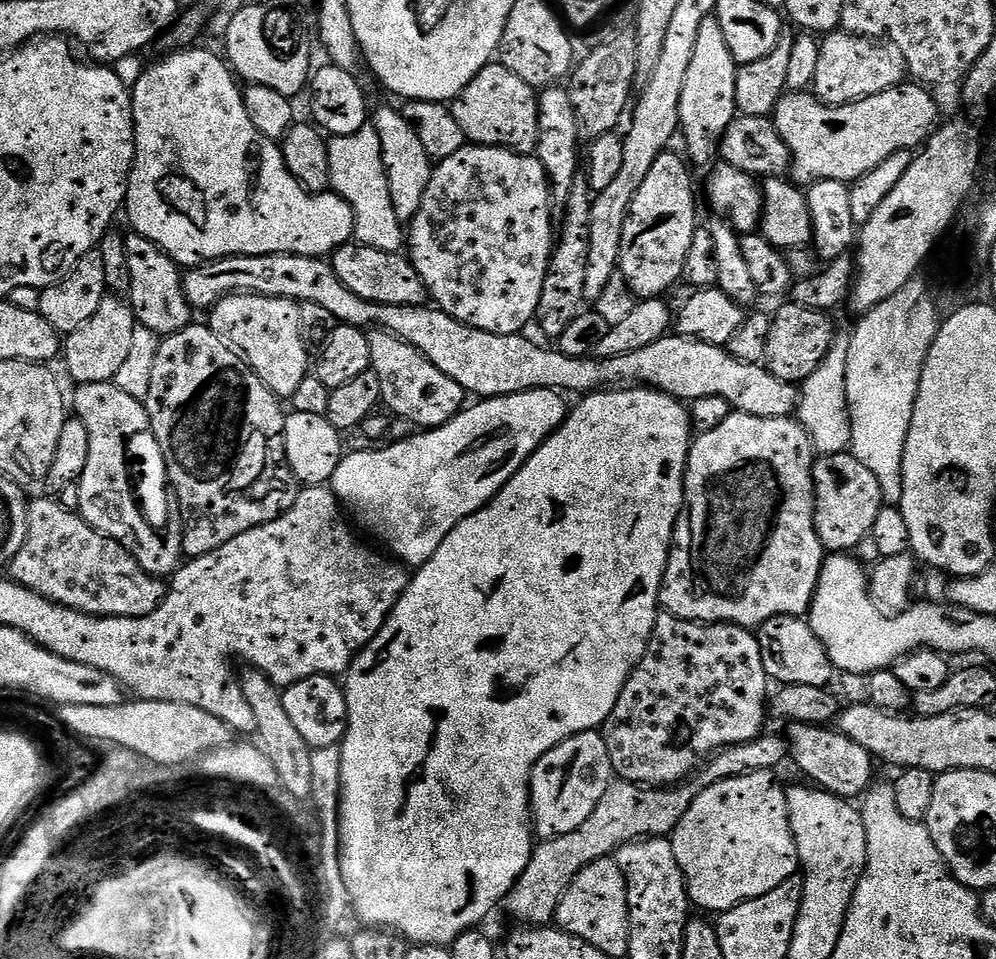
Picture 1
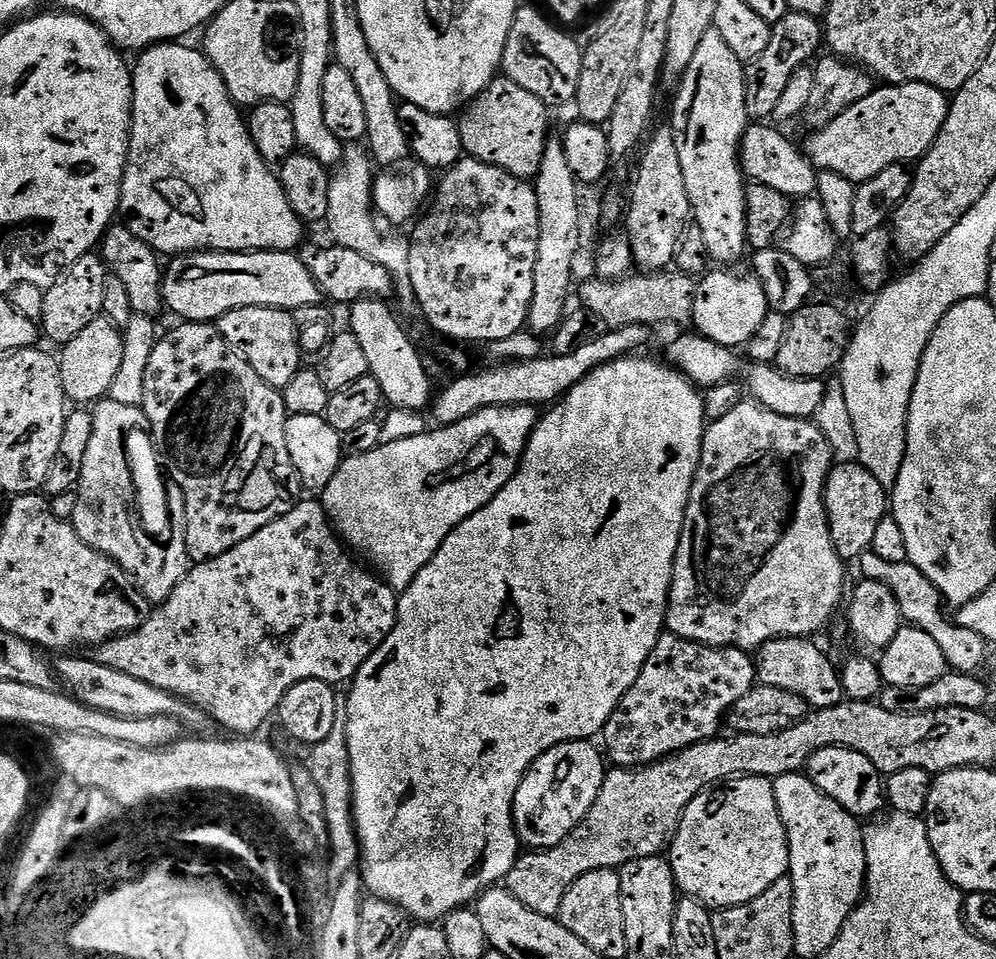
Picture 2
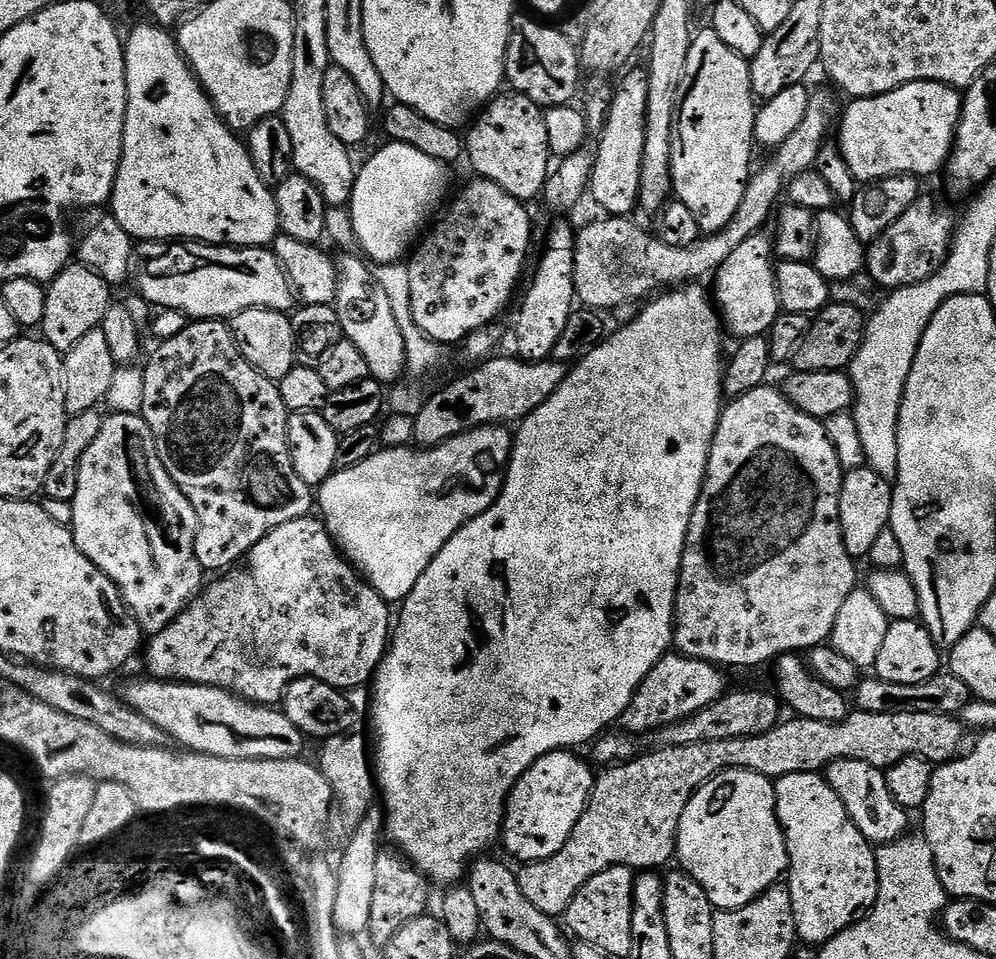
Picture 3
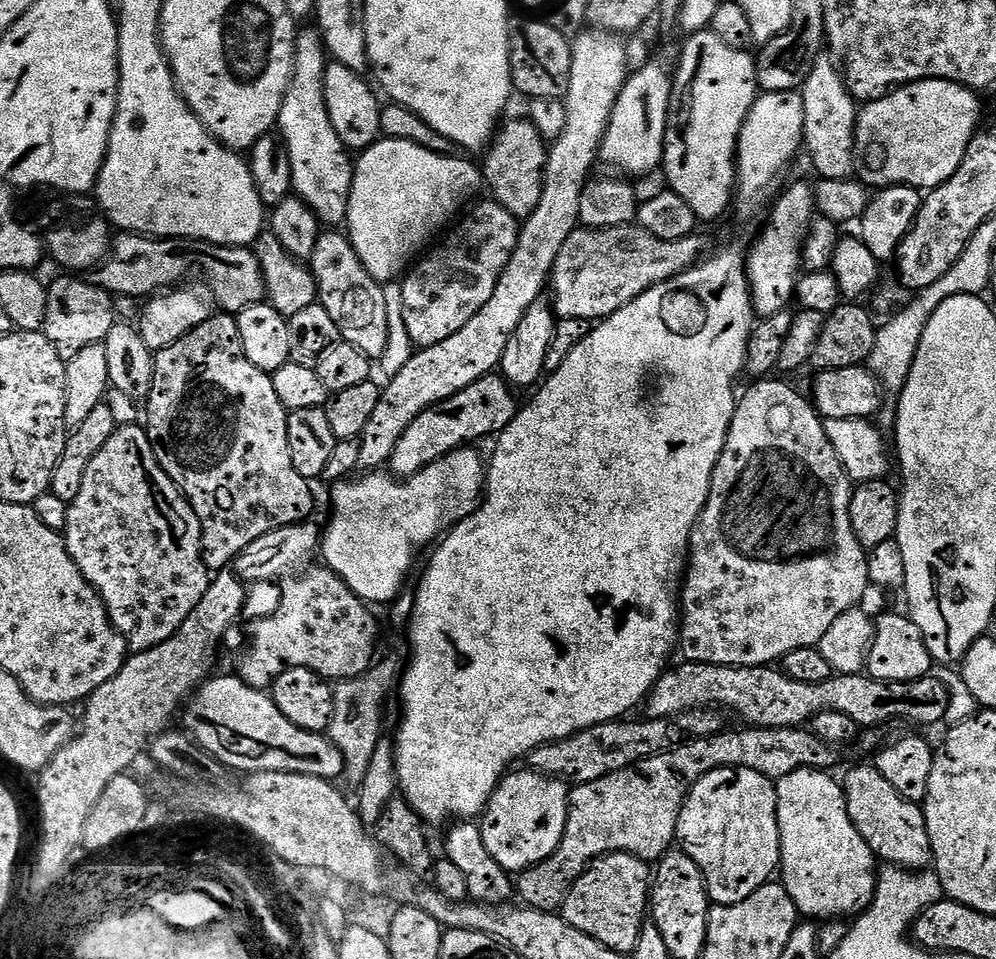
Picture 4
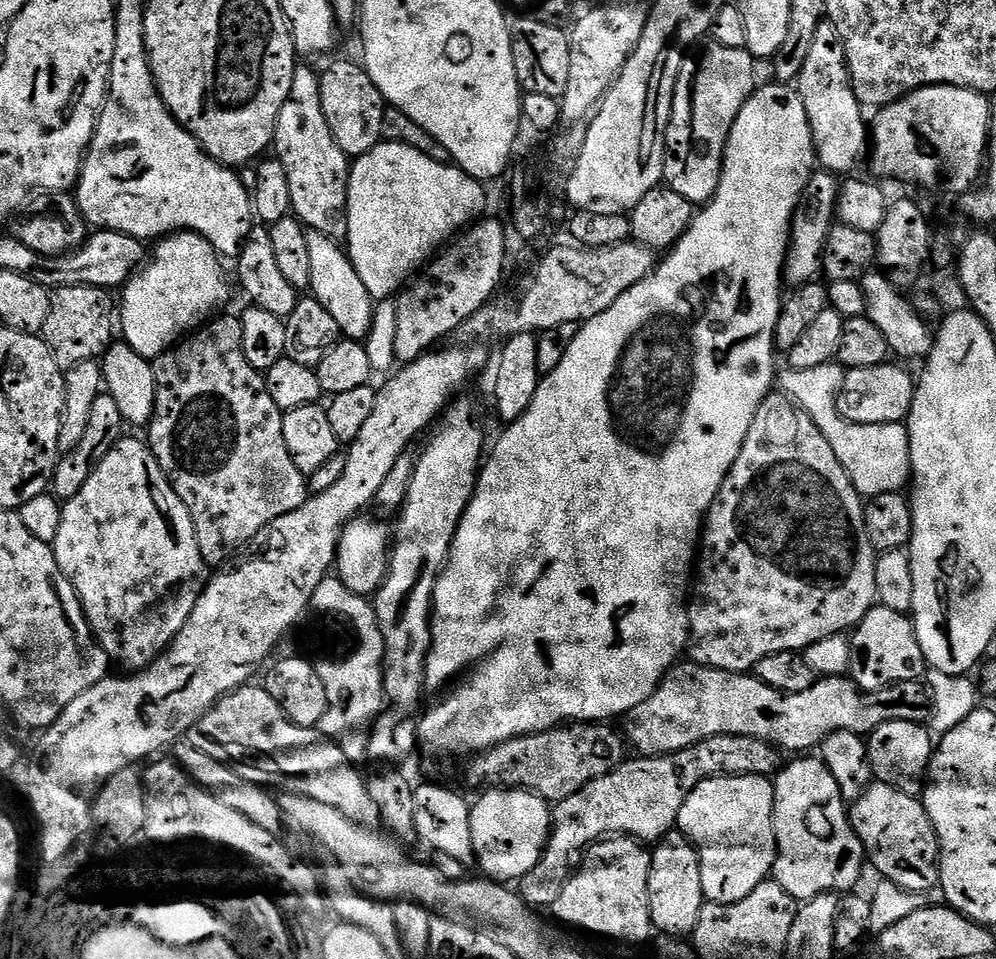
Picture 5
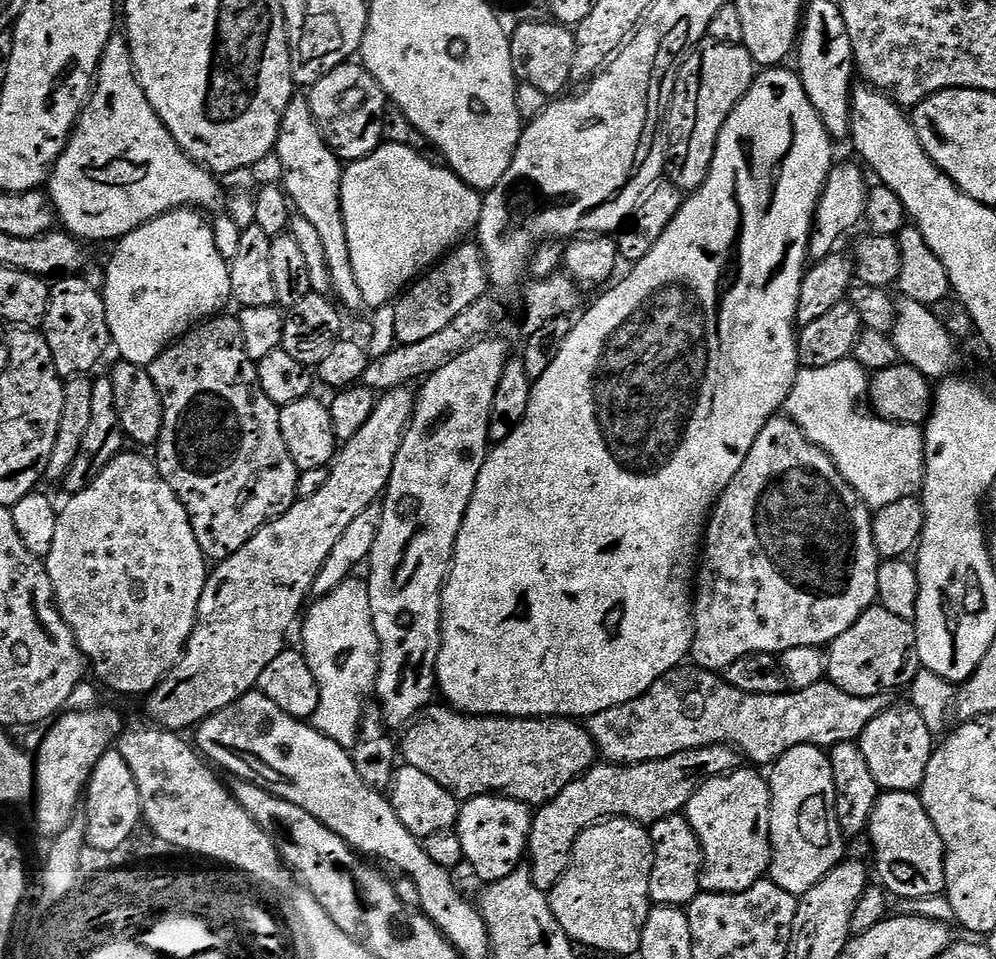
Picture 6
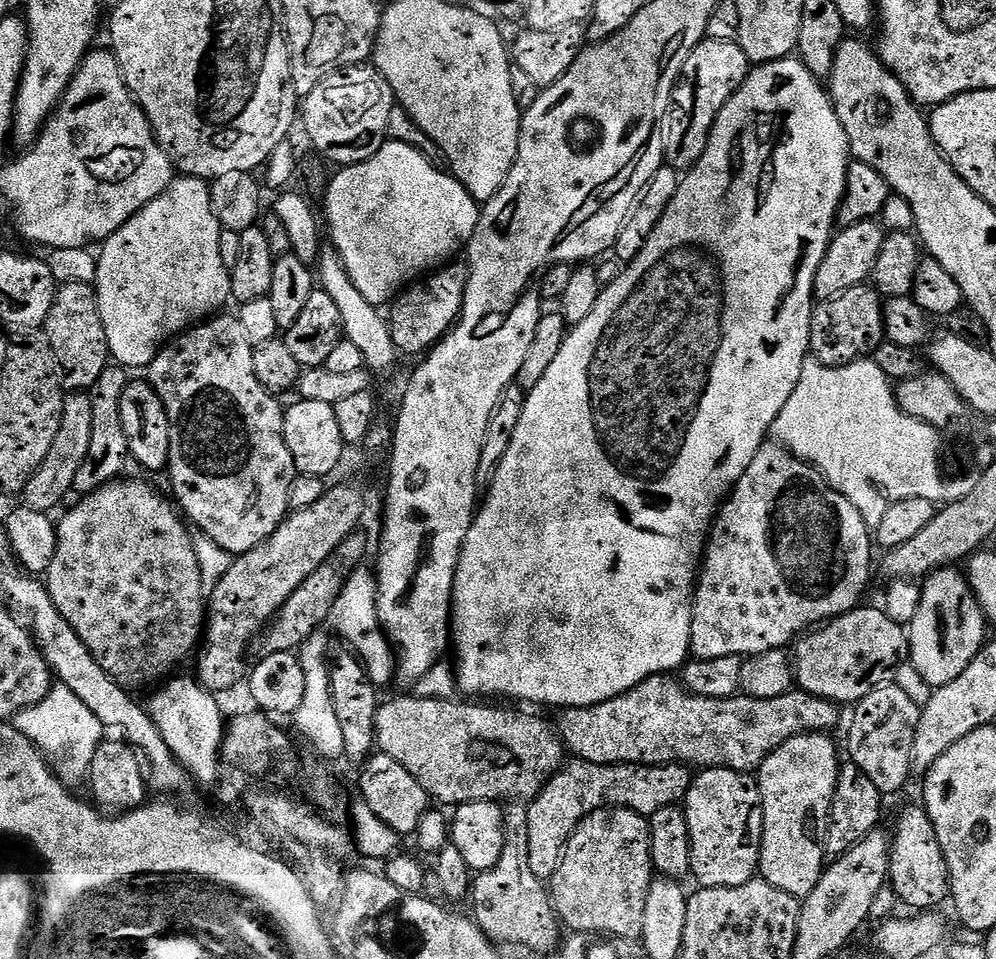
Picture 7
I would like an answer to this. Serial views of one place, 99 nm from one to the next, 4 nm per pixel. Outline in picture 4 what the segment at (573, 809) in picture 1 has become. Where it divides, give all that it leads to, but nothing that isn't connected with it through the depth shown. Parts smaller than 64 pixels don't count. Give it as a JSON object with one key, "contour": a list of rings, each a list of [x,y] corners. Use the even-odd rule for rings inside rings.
{"contour":[[[509,771],[488,799],[478,820],[486,850],[490,850],[494,862],[509,874],[519,874],[550,858],[550,854],[558,850],[566,830],[569,785],[544,772],[527,771]]]}

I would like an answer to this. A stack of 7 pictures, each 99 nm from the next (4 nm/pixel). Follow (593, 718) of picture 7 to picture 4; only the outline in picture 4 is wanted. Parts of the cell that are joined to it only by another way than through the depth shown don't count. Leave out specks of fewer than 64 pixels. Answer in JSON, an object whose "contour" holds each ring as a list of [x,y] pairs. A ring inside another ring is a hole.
{"contour":[[[687,663],[681,668],[669,667],[656,681],[646,697],[649,717],[666,718],[688,708],[719,706],[724,710],[733,708],[748,726],[799,728],[818,713],[831,710],[846,714],[857,726],[864,726],[884,723],[891,718],[892,708],[897,708],[902,715],[920,724],[936,724],[945,719],[950,706],[947,687],[932,674],[906,682],[876,680],[867,674],[836,674],[821,684],[803,684],[790,679],[776,666]]]}

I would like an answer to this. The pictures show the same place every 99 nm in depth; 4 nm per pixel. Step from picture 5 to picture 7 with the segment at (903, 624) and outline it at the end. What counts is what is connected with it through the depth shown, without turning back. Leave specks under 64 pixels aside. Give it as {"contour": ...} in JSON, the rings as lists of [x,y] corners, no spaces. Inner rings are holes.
{"contour":[[[857,606],[852,611],[829,620],[827,624],[809,631],[795,641],[794,680],[799,691],[809,692],[823,700],[830,700],[837,706],[855,706],[883,684],[893,683],[896,671],[910,656],[910,632],[907,627],[884,613],[883,607],[864,608]]]}

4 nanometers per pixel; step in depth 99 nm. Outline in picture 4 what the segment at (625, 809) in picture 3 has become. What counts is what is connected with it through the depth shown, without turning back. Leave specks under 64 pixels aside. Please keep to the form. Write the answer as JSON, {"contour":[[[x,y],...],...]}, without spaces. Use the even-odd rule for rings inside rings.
{"contour":[[[740,726],[737,732],[725,730],[716,732],[713,736],[698,736],[695,740],[675,745],[659,752],[656,756],[648,756],[629,768],[623,768],[589,784],[573,787],[568,794],[566,830],[562,834],[562,842],[558,850],[554,850],[550,858],[519,873],[514,884],[515,891],[518,896],[520,892],[521,898],[519,899],[529,908],[537,908],[543,912],[556,912],[563,909],[564,899],[570,894],[574,882],[578,882],[581,874],[592,865],[593,860],[600,856],[606,856],[609,852],[629,852],[642,860],[656,862],[661,856],[666,855],[674,844],[680,808],[684,805],[684,800],[694,785],[716,768],[750,768],[778,782],[786,774],[799,768],[827,769],[829,767],[827,764],[832,760],[832,752],[833,749],[825,744],[815,732],[804,726],[799,728]]]}

